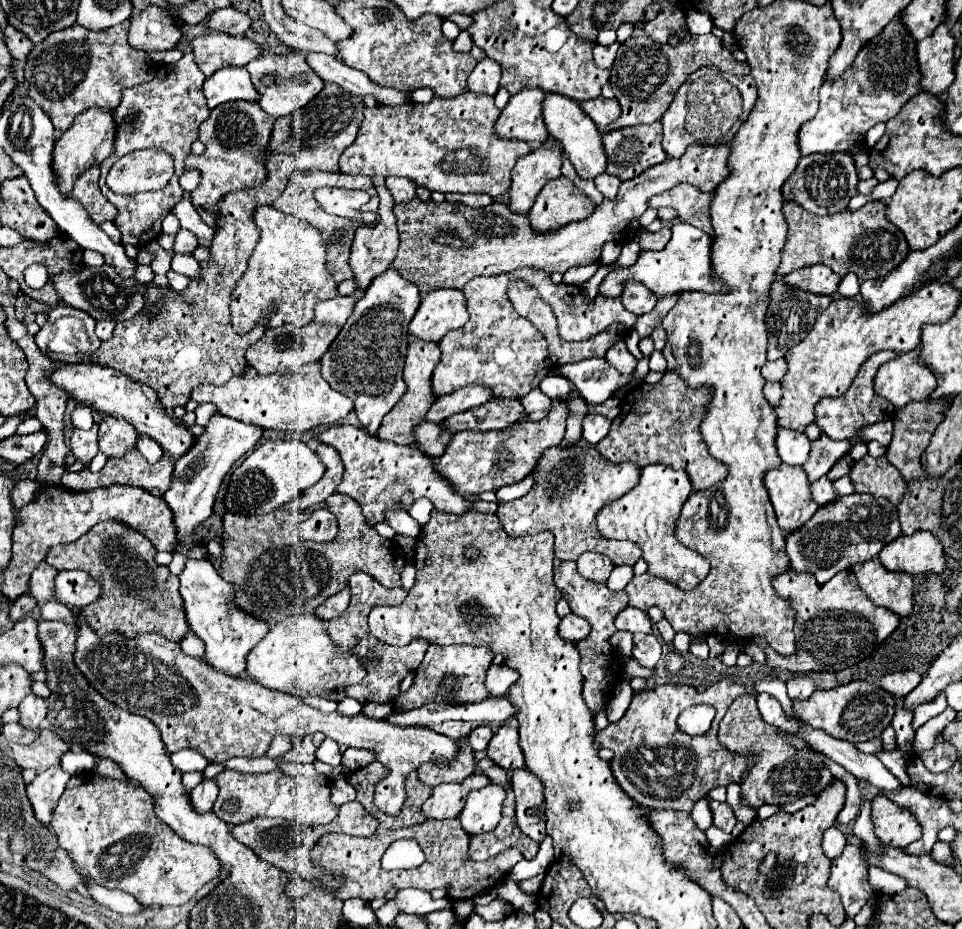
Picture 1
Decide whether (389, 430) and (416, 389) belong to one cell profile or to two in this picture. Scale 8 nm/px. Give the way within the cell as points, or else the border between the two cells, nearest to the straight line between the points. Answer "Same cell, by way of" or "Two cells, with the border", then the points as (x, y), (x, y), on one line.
Same cell, by way of (408, 411)

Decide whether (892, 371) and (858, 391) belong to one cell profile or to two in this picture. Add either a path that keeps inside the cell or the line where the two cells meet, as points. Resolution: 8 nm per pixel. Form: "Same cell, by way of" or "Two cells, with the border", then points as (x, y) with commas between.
Two cells, with the border (896, 411), (888, 400), (880, 397), (875, 392), (874, 379), (879, 368), (883, 364), (897, 358), (899, 353)

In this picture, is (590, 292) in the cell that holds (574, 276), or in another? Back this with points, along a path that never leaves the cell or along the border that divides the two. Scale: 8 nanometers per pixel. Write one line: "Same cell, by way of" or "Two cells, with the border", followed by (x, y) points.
Two cells, with the border (582, 285), (594, 276), (594, 274), (598, 270), (599, 264)

